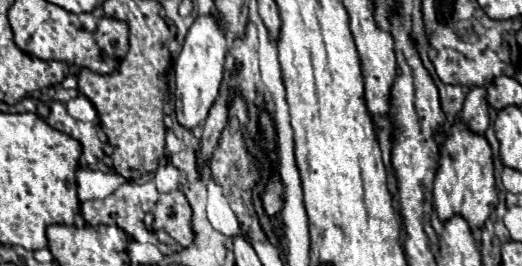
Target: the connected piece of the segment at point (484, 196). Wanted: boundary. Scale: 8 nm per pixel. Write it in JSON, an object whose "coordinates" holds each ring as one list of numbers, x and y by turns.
{"coordinates":[[462,122,450,128,442,148,440,148,440,168,434,178,434,208,438,218,450,220,452,216,464,216,474,232,482,230,488,216,498,204,494,164,490,144,484,136,470,132]]}

